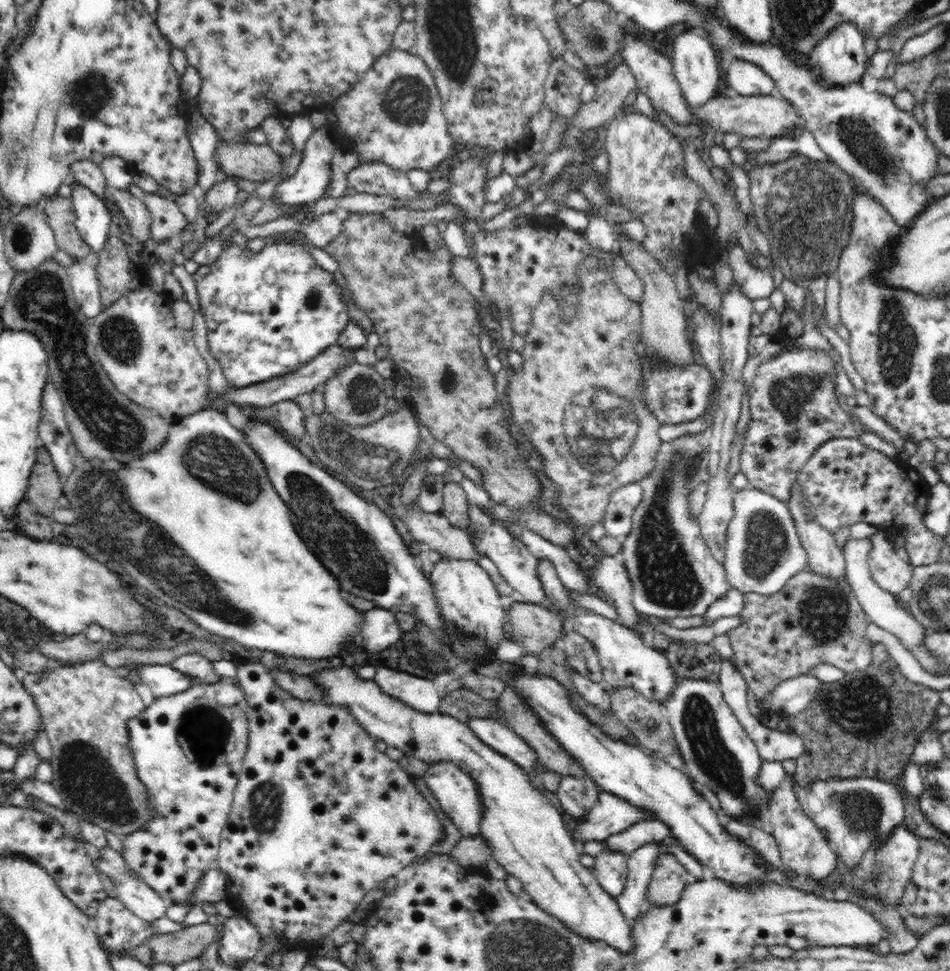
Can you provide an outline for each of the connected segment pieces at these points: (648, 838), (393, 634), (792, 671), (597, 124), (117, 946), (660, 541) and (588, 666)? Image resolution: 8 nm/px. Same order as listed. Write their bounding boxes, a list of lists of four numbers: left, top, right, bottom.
[[603,818,670,855],[360,607,402,652],[727,568,873,700],[569,64,637,131],[94,897,156,950],[621,434,729,618],[560,629,605,683]]

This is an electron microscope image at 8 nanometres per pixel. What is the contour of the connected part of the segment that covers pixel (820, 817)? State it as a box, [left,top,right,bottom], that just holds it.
[794,777,905,872]

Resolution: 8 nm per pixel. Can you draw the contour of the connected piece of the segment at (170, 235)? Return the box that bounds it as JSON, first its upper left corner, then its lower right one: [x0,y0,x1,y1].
[127,183,187,250]

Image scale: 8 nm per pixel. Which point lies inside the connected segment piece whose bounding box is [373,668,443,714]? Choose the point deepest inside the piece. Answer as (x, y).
(421, 694)

